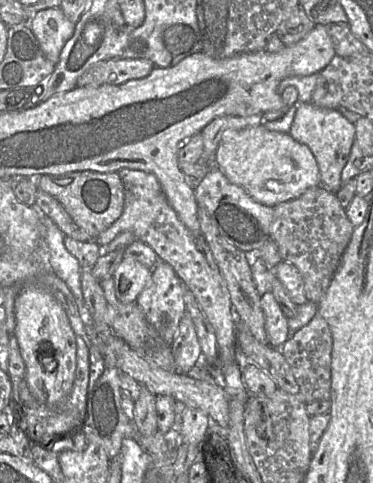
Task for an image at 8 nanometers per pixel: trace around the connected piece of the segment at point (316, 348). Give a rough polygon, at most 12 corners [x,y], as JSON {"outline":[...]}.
{"outline":[[317,313],[280,349],[301,401],[331,400],[333,338]]}

